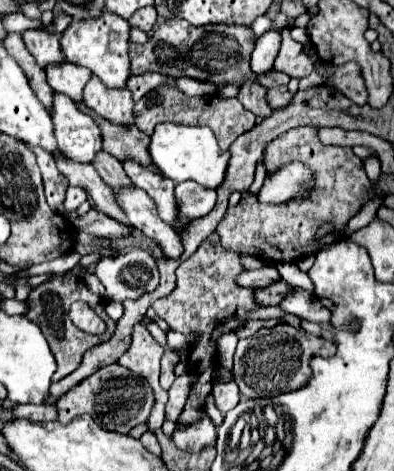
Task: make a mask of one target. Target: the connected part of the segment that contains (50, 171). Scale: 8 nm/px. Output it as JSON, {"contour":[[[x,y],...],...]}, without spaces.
{"contour":[[[31,148],[37,156],[37,164],[43,174],[43,184],[45,184],[45,196],[47,204],[51,206],[53,212],[63,214],[63,200],[65,200],[65,190],[69,188],[67,178],[57,170],[55,160],[49,152],[43,152],[43,148]]]}

